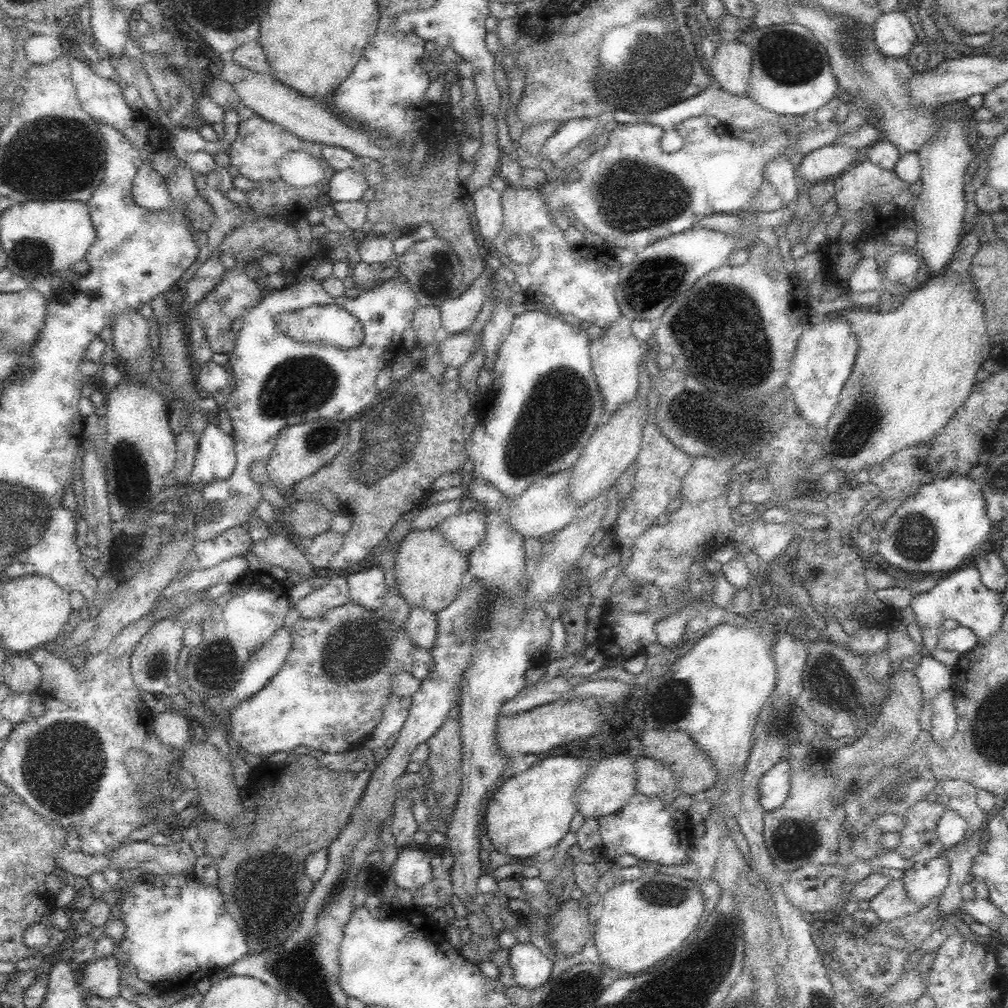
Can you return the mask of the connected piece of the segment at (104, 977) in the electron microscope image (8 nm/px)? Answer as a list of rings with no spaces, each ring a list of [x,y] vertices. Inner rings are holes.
[[[113,955],[94,959],[84,968],[79,985],[85,994],[112,1000],[121,991],[118,986],[122,967]]]

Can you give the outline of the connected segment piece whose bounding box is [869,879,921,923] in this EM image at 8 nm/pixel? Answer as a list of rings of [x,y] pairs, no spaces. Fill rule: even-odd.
[[[890,879],[890,884],[869,901],[869,909],[873,910],[882,922],[888,923],[921,910],[920,903],[910,898],[906,886],[900,879]]]

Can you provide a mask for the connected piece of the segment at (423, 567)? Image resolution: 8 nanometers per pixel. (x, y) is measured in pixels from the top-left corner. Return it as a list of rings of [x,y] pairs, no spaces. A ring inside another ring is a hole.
[[[433,528],[411,531],[399,549],[392,564],[395,587],[411,610],[423,608],[438,614],[458,598],[463,590],[462,578],[468,572],[468,554],[458,552]]]

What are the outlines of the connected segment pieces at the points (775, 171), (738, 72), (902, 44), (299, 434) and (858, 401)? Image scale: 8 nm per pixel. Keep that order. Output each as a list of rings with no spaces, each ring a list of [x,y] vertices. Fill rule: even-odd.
[[[776,158],[776,160],[772,160],[766,166],[763,177],[776,189],[783,206],[796,203],[799,191],[796,181],[796,167],[790,163],[789,159]]]
[[[737,39],[724,42],[720,40],[708,66],[719,88],[732,95],[747,94],[752,72],[749,44]]]
[[[896,10],[878,16],[871,33],[882,54],[907,56],[912,46],[920,40],[914,27],[906,12]]]
[[[306,420],[286,426],[278,433],[265,462],[266,474],[272,486],[287,497],[301,480],[316,474],[340,454],[348,440],[348,424],[334,420]]]
[[[944,274],[940,277],[930,278],[924,286],[919,286],[912,292],[909,292],[902,304],[895,310],[892,310],[892,312],[886,310],[886,306],[882,306],[883,310],[879,313],[864,312],[864,310],[860,310],[857,307],[847,309],[841,313],[843,318],[853,323],[854,331],[859,339],[859,348],[854,372],[852,372],[850,380],[845,382],[843,386],[844,390],[841,392],[837,408],[825,427],[827,435],[820,442],[822,445],[821,458],[830,464],[831,470],[841,470],[844,474],[856,474],[860,470],[868,470],[868,468],[888,460],[890,456],[894,456],[896,452],[900,452],[904,448],[908,448],[908,446],[916,446],[916,444],[928,442],[932,436],[936,436],[948,424],[948,421],[956,415],[958,408],[966,402],[974,388],[976,372],[988,358],[991,358],[992,347],[990,347],[988,331],[986,331],[984,304],[980,305],[980,301],[976,301],[976,296],[980,298],[978,290],[973,285],[962,285],[962,283],[954,281],[954,278],[948,278]]]

